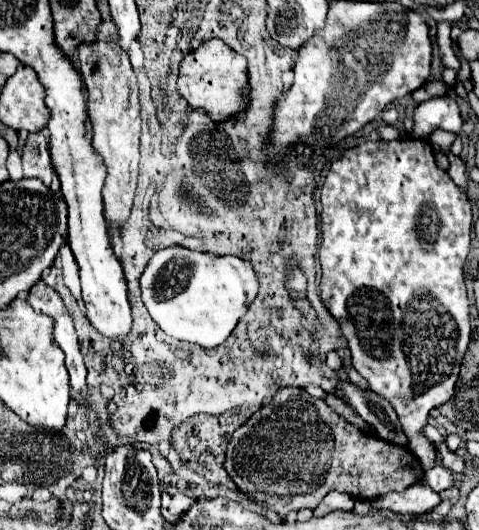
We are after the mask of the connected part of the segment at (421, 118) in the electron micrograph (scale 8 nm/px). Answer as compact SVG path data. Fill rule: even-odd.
M443 95L443 97L435 97L435 99L429 99L429 101L423 101L417 105L415 115L413 115L411 137L427 139L435 129L451 131L451 133L455 133L456 140L452 144L450 152L459 156L462 150L462 125L463 119L461 119L457 101L449 95Z

